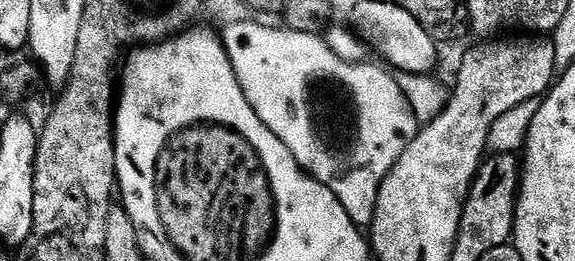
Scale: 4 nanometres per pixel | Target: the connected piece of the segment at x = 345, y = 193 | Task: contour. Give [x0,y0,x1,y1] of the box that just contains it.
[222,23,418,229]

